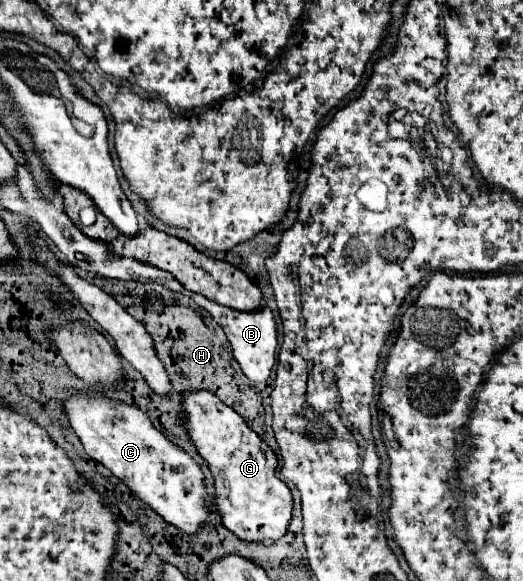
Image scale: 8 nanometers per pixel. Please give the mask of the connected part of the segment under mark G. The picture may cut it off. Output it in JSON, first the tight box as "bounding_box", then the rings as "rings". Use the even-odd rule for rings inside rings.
{"bounding_box":[183,390,293,546],"rings":[[[207,390],[187,392],[183,408],[187,416],[183,428],[195,442],[201,458],[209,462],[209,470],[215,478],[217,510],[223,516],[223,526],[245,542],[263,542],[267,546],[285,536],[291,522],[293,498],[287,484],[275,476],[275,452],[233,408],[225,406]]]}

